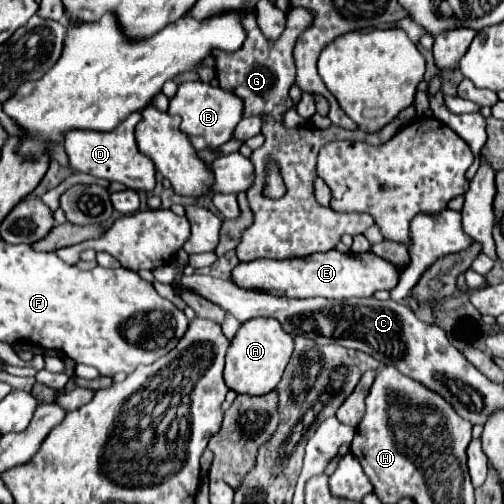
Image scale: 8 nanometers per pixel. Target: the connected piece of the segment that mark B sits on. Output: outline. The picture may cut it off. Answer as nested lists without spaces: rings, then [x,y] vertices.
[[[188,81],[182,83],[176,91],[176,95],[170,99],[170,109],[168,113],[180,115],[180,131],[188,135],[190,143],[194,145],[196,151],[200,149],[218,149],[226,141],[232,139],[232,133],[242,119],[242,101],[220,87],[212,87],[210,83],[202,81]]]

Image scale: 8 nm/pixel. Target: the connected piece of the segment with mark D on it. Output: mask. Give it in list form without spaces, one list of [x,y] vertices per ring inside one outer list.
[[[140,113],[128,115],[114,131],[102,133],[102,131],[68,131],[64,135],[64,149],[68,155],[68,165],[76,173],[88,173],[94,177],[104,177],[108,181],[118,181],[134,191],[152,191],[156,185],[156,169],[152,159],[142,155],[138,151],[136,139],[134,139],[134,127],[140,121]]]

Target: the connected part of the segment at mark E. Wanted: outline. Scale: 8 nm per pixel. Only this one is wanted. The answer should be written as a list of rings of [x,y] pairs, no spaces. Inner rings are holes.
[[[324,251],[302,259],[258,259],[250,263],[240,263],[232,271],[232,281],[238,287],[258,289],[276,293],[278,297],[328,297],[328,299],[348,299],[348,297],[372,297],[376,291],[390,291],[396,287],[400,271],[394,263],[380,259],[374,253],[340,253]]]

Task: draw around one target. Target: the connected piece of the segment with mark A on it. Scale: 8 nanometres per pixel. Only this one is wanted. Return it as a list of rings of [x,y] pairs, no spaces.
[[[250,319],[240,325],[232,345],[226,353],[224,381],[228,389],[244,395],[266,395],[282,379],[284,367],[288,365],[294,351],[294,339],[274,319]]]

